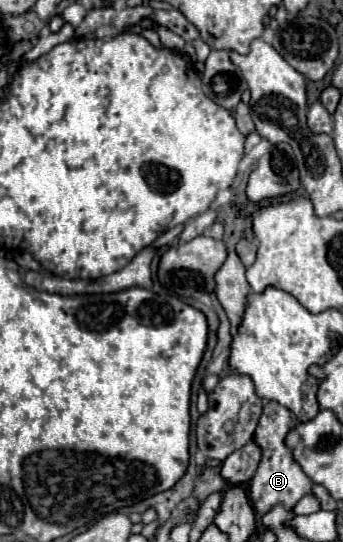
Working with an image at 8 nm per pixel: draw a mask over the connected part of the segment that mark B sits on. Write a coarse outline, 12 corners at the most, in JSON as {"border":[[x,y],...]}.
{"border":[[267,402],[253,440],[261,462],[249,484],[255,512],[287,510],[311,478],[285,444],[297,416]]}

